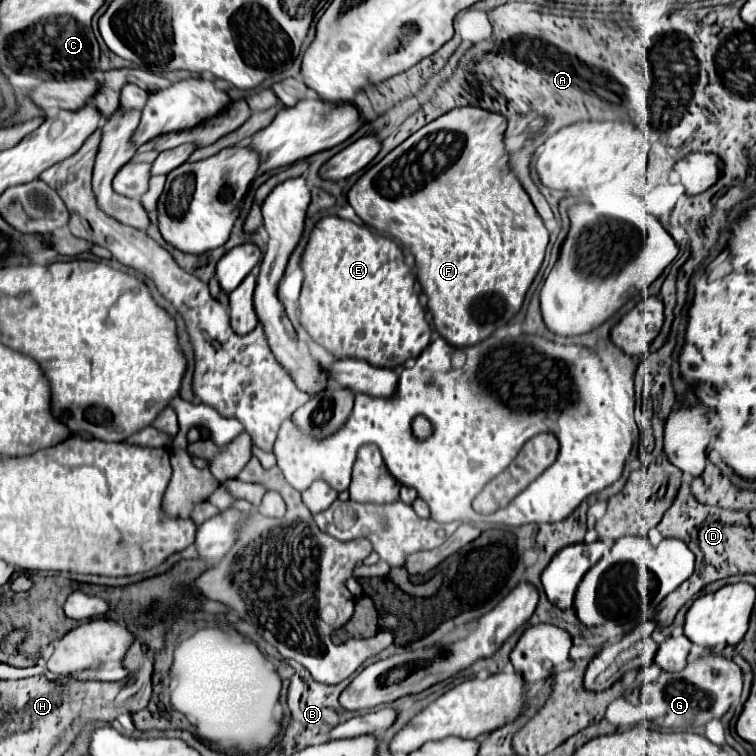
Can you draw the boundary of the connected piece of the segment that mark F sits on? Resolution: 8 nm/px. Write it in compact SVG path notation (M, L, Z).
M465 106L465 108L455 108L443 116L439 116L437 120L425 124L421 130L417 130L415 134L411 134L405 142L401 142L395 150L391 150L381 162L377 162L375 166L371 166L359 180L357 184L349 190L347 198L349 204L355 208L357 216L369 224L371 228L375 228L377 232L389 232L393 238L397 238L401 242L403 248L407 248L413 258L415 264L419 268L419 282L429 298L429 310L433 314L433 324L435 330L453 346L473 346L485 338L489 338L497 328L505 326L519 310L521 304L525 300L525 294L533 282L533 278L537 276L543 258L545 258L545 248L549 244L549 232L543 226L543 220L539 218L537 210L533 208L527 192L523 190L521 182L517 182L517 176L511 172L511 164L509 164L509 154L505 150L503 144L503 134L507 128L507 118L497 114L497 112L489 112L489 110L481 110L477 106Z

